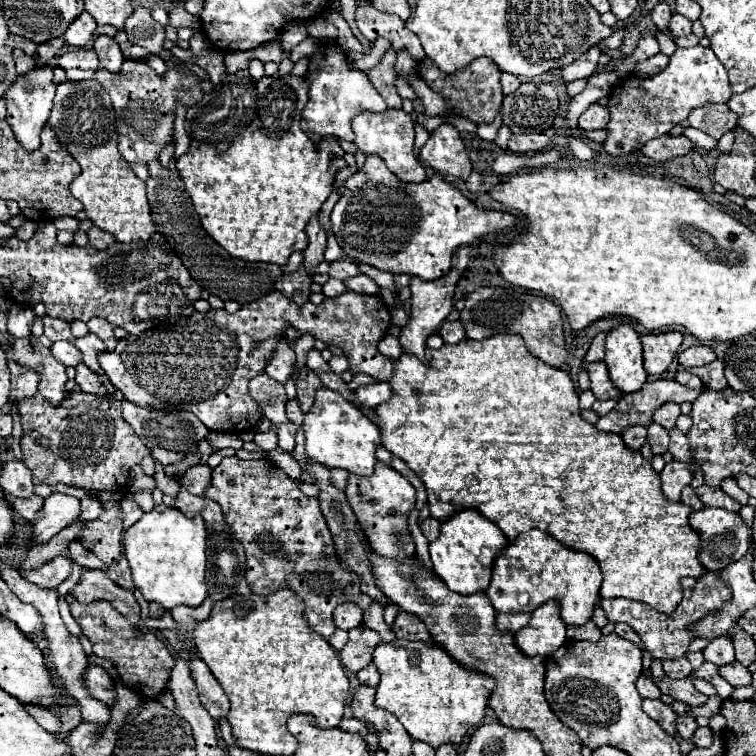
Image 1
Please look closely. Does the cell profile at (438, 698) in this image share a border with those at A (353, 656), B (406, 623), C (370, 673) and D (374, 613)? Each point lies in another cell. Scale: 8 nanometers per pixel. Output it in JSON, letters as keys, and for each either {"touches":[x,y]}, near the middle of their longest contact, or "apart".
{"A":{"touches":[373,649]},"B":{"touches":[419,640]},"C":{"touches":[378,672]},"D":{"touches":[388,642]}}

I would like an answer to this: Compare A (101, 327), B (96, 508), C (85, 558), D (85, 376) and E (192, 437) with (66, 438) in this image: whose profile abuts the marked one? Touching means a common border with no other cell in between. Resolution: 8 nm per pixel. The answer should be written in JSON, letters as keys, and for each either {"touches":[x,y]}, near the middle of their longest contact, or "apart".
{"A":"apart","B":{"touches":[102,505]},"C":{"touches":[91,551]},"D":{"touches":[94,394]},"E":{"touches":[134,430]}}

